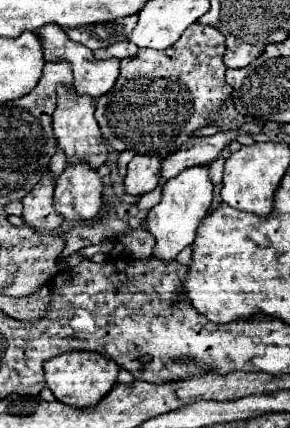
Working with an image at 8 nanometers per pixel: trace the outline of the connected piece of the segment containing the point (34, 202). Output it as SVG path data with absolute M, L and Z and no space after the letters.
M45 171L43 179L23 197L23 219L35 229L57 229L63 223L63 217L53 207L53 187L55 179Z

